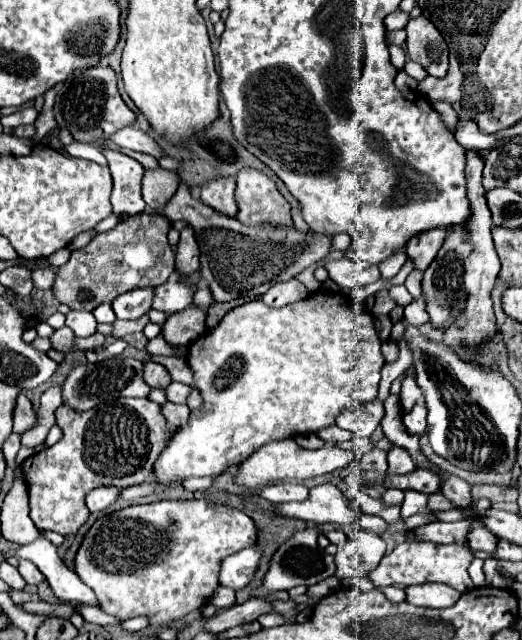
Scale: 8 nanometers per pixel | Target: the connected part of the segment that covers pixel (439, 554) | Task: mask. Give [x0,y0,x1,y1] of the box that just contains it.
[368,541,474,593]

